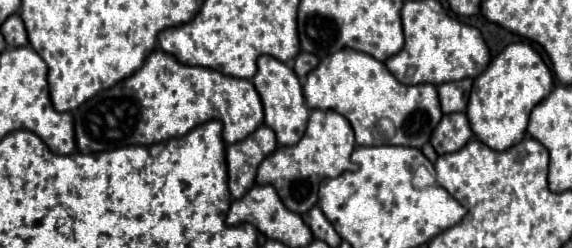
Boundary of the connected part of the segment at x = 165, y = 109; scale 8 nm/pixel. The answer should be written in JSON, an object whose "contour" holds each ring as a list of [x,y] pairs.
{"contour":[[[154,50],[142,68],[138,68],[130,78],[118,82],[116,86],[98,92],[96,98],[92,96],[88,102],[84,102],[80,108],[72,112],[74,116],[74,134],[76,134],[76,146],[80,152],[104,152],[104,150],[116,150],[132,144],[156,144],[174,136],[184,136],[194,126],[208,122],[208,120],[220,120],[224,124],[224,142],[234,144],[252,134],[262,122],[262,102],[260,96],[250,80],[224,76],[212,68],[204,66],[188,66],[176,60],[172,54],[166,54],[162,50]]]}

